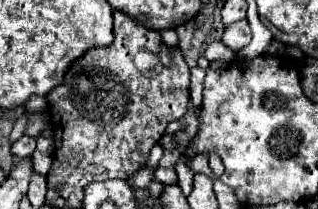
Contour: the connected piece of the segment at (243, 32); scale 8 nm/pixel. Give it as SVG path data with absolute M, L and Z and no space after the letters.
M246 19L234 23L234 25L228 25L226 31L224 31L224 37L222 37L222 43L226 47L230 47L232 51L240 51L242 47L246 47L252 39L252 33L250 33L250 25Z

